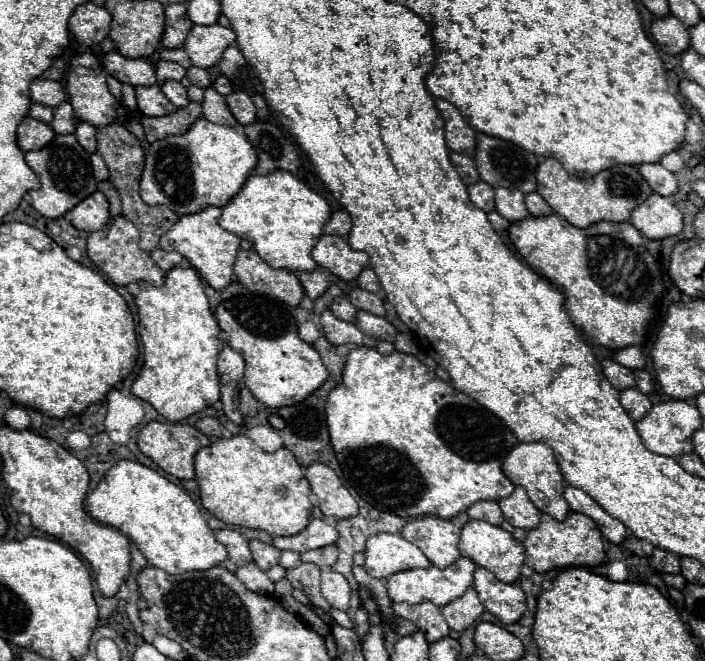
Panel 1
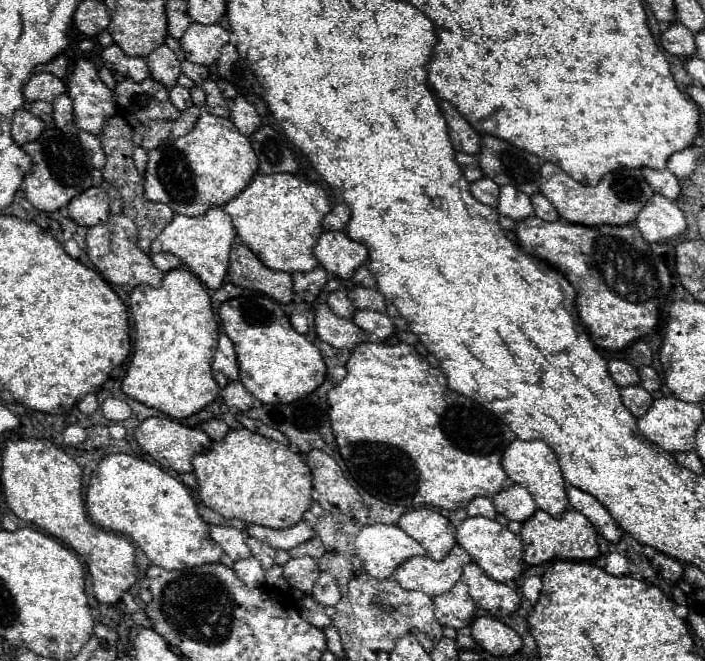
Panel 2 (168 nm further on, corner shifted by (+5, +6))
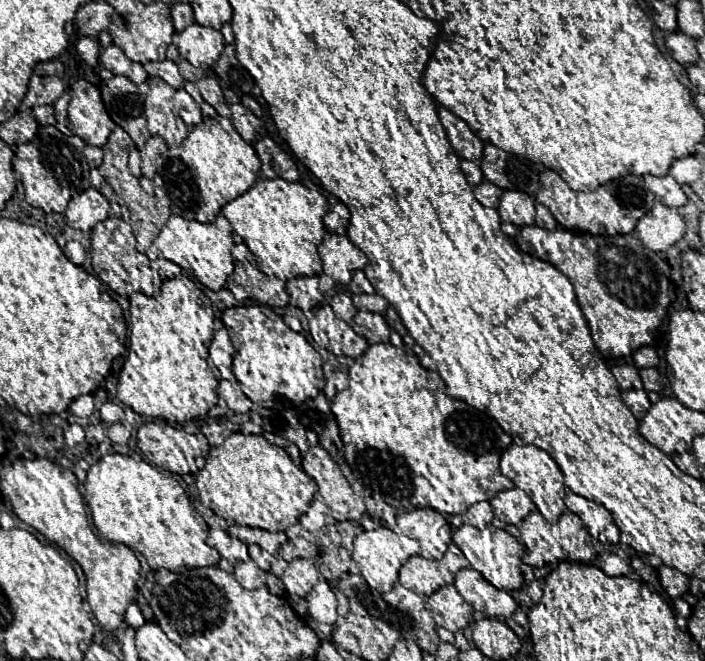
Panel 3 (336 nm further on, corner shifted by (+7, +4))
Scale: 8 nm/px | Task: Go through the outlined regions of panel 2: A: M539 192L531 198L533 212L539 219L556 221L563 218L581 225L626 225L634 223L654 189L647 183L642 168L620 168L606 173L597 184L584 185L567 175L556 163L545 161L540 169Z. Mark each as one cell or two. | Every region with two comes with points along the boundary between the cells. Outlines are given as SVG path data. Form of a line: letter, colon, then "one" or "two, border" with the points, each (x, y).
A: two, border (539, 192), (550, 202), (560, 217)

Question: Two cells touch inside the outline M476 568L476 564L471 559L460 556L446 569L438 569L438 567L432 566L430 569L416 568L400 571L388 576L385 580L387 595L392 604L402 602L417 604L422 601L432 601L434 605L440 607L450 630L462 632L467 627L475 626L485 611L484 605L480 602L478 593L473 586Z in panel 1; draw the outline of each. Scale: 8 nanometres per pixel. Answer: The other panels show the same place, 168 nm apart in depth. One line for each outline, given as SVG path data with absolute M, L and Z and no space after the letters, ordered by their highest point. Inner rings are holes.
M460 556L452 565L446 569L438 569L438 567L430 567L430 569L407 569L400 571L387 577L385 580L385 587L387 595L392 604L394 603L410 603L417 604L422 601L432 601L434 605L443 607L458 599L466 589L473 586L474 571L476 571L476 564L468 559L468 557Z
M471 586L458 599L440 607L440 611L444 615L444 620L448 623L450 630L462 632L463 629L477 624L485 608L480 602L474 586Z

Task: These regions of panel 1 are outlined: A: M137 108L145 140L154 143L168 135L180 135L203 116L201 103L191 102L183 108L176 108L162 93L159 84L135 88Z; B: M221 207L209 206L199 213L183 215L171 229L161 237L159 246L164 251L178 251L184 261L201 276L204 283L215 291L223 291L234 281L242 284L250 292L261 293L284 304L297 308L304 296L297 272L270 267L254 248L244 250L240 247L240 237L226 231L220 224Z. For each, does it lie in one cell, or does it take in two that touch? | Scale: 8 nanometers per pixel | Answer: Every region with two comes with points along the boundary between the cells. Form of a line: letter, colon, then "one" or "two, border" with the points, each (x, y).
A: two, border (177, 109), (171, 113), (159, 116), (141, 116)
B: two, border (241, 248), (237, 251), (233, 262), (232, 271), (236, 280)

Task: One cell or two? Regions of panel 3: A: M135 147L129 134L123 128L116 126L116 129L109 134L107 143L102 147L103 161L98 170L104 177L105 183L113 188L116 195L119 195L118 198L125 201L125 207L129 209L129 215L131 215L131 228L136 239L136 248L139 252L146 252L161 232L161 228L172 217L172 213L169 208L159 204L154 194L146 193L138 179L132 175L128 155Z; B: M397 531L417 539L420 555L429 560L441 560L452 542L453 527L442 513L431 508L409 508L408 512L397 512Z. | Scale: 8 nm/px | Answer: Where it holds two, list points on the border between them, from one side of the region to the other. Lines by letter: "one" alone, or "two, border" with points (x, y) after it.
A: one
B: one

